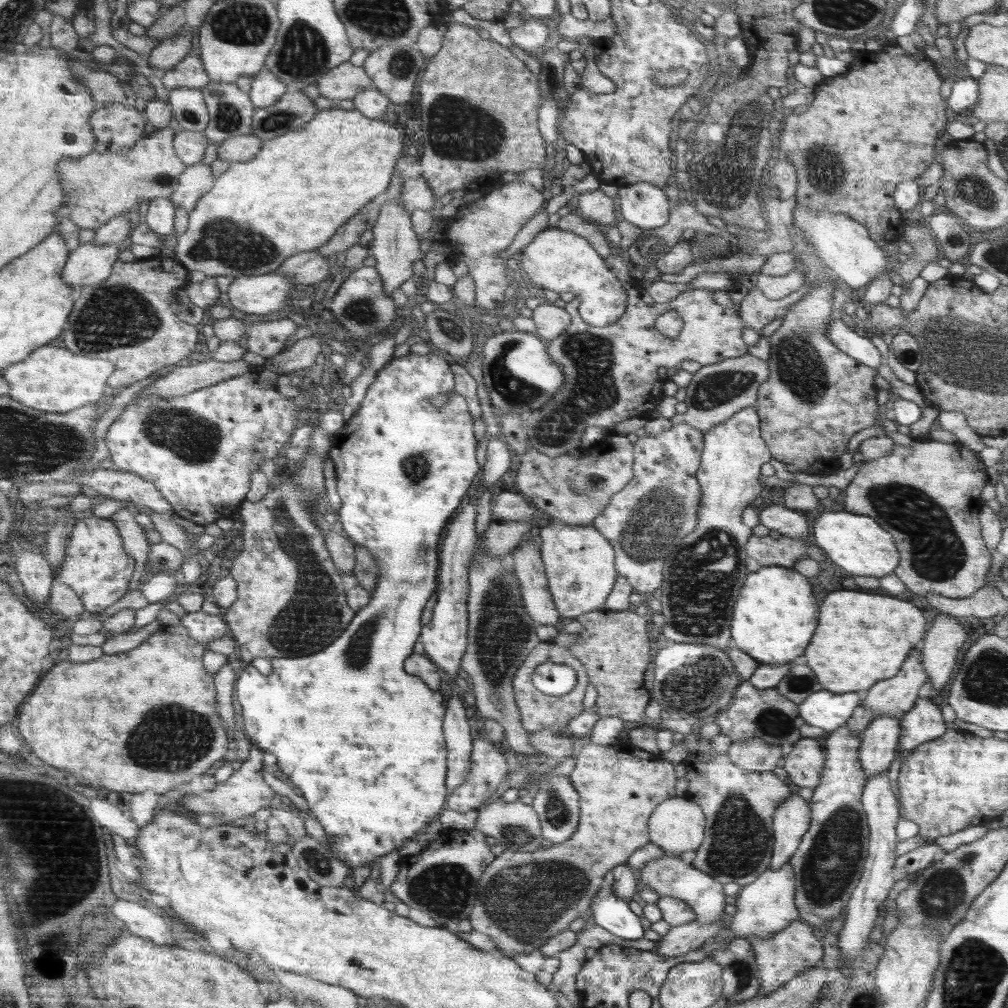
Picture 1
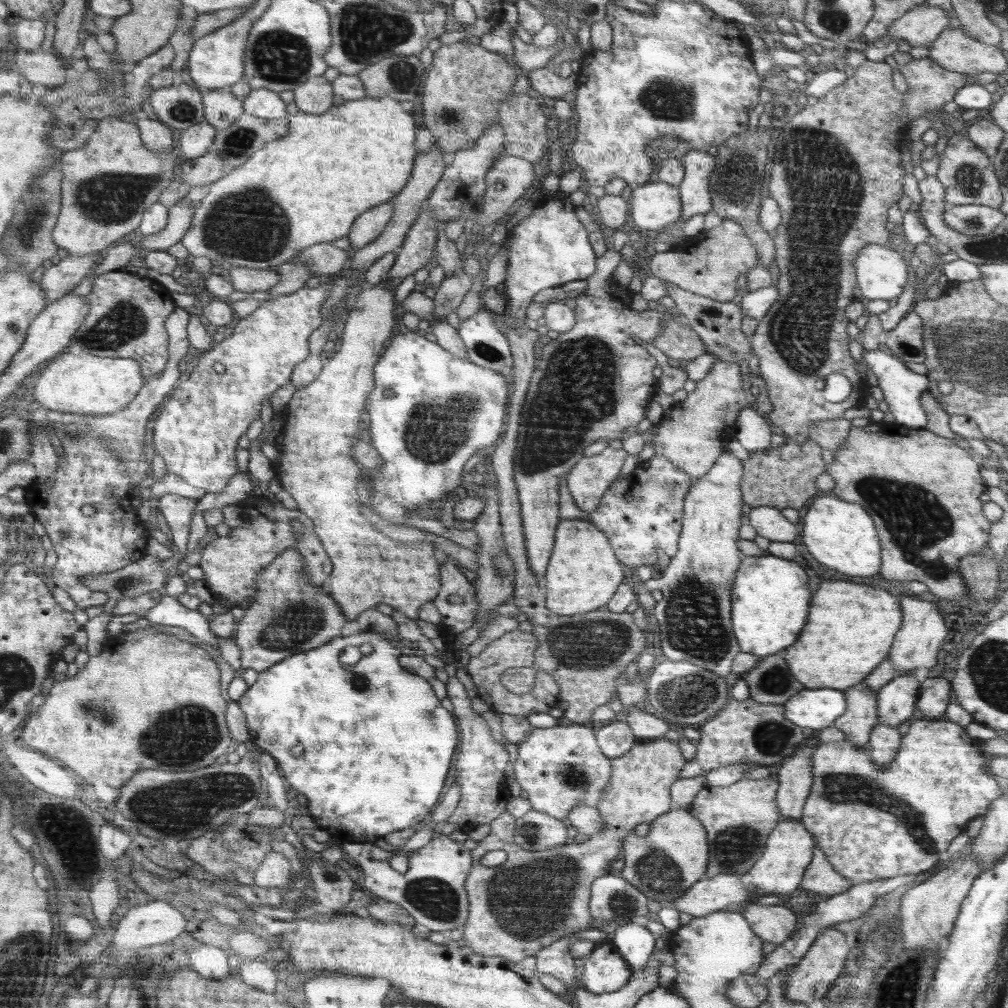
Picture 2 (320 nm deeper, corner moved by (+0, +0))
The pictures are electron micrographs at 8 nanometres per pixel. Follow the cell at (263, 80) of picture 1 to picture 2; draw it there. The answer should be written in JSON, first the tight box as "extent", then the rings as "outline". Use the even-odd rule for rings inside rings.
{"extent":[243,88,287,119],"outline":[[[254,88],[243,100],[243,112],[258,118],[272,119],[287,116],[286,106],[278,93],[265,88]]]}

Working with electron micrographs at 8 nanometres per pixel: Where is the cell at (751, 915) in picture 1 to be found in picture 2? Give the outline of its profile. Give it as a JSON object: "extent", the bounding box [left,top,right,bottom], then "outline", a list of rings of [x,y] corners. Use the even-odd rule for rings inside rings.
{"extent":[746,820,814,897],"outline":[[[784,820],[770,833],[765,853],[746,875],[746,881],[754,885],[758,894],[776,894],[784,897],[793,893],[804,878],[806,867],[812,862],[814,839],[799,820]]]}

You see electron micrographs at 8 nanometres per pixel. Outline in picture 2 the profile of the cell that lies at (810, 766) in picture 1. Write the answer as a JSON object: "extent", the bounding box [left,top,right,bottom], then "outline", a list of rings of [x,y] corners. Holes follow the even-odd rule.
{"extent":[800,715,1004,885],"outline":[[[917,715],[913,717],[908,733],[901,737],[901,745],[894,760],[889,762],[889,765],[885,769],[881,769],[873,763],[868,744],[861,749],[854,743],[838,741],[817,745],[817,750],[813,752],[814,781],[812,792],[805,802],[805,810],[800,822],[805,825],[811,835],[814,834],[814,839],[817,840],[820,851],[826,855],[832,868],[838,872],[838,875],[842,875],[848,879],[852,885],[870,883],[881,879],[887,880],[902,875],[918,875],[928,870],[936,870],[940,864],[940,853],[947,852],[952,840],[960,833],[965,832],[969,822],[979,816],[984,816],[988,812],[990,803],[1004,793],[998,787],[996,778],[992,774],[986,774],[986,770],[984,770],[990,764],[990,756],[984,754],[978,748],[978,744],[966,734],[966,730],[960,724],[953,721],[944,722],[944,720],[948,719],[926,719]]]}

